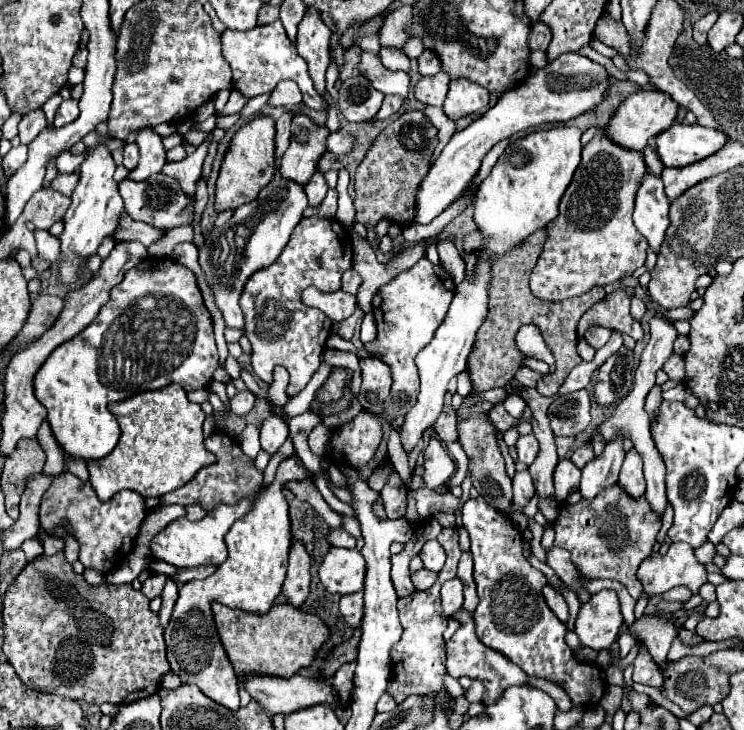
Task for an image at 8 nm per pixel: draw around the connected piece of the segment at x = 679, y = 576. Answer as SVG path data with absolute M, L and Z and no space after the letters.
M672 543L664 555L658 551L650 553L650 557L640 563L638 577L648 595L662 595L676 585L686 585L696 595L706 583L708 571L688 543Z

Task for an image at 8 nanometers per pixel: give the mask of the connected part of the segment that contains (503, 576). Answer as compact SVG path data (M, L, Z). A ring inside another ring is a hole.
M478 495L476 499L466 501L462 523L472 541L474 581L480 597L474 611L474 623L480 641L510 657L528 675L560 683L574 705L598 703L606 689L602 671L592 663L578 663L578 659L574 659L572 649L564 641L566 627L546 605L542 595L542 587L548 585L548 579L524 557L522 533L514 527L512 519L506 513L498 513L494 507L484 503L482 495Z

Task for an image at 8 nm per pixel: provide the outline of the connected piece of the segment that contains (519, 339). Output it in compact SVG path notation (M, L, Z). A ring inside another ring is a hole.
M524 325L516 333L516 345L524 355L530 355L534 359L540 359L548 365L554 365L554 357L550 349L544 343L544 337L540 335L540 329L536 325Z

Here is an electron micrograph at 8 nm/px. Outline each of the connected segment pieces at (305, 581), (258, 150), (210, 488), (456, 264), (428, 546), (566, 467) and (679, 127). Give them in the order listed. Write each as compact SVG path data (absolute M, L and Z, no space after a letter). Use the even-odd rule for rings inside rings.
M300 541L292 543L288 573L282 585L282 593L288 597L288 603L294 607L302 607L310 595L310 555L306 553Z
M258 115L234 133L216 181L216 211L236 209L244 203L254 201L258 197L258 191L270 183L276 171L274 133L274 119L270 115Z
M216 431L204 443L206 443L206 449L216 455L216 463L212 463L210 467L204 467L190 483L186 483L186 487L180 487L178 491L170 491L170 495L162 495L160 505L174 505L176 503L176 505L186 507L186 505L198 501L208 511L210 507L214 507L214 503L232 503L234 505L234 503L242 501L244 497L248 497L250 493L262 489L264 471L256 469L254 461L242 453L236 439L232 439L224 431Z
M452 237L442 239L442 241L438 241L436 247L442 267L446 271L450 271L450 275L454 275L454 281L458 285L464 279L466 265L464 265L464 261L462 261L462 257L458 253L458 247L456 247L454 239Z
M436 539L424 543L424 547L420 551L420 557L424 561L424 567L430 569L430 571L440 571L442 569L442 563L446 563L444 547Z
M560 459L554 471L554 495L558 501L566 501L572 491L578 489L580 469L572 463L572 459Z
M674 123L654 137L654 149L664 167L686 167L706 159L726 143L726 135L702 125Z

